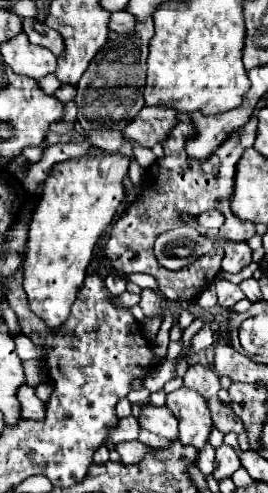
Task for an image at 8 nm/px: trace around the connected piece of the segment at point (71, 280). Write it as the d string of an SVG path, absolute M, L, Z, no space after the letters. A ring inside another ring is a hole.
M91 148L89 156L57 164L43 182L41 200L33 212L23 258L23 288L29 308L49 328L61 326L71 312L71 304L83 286L93 248L101 232L113 222L117 206L123 202L123 178L127 176L129 158L105 154Z

